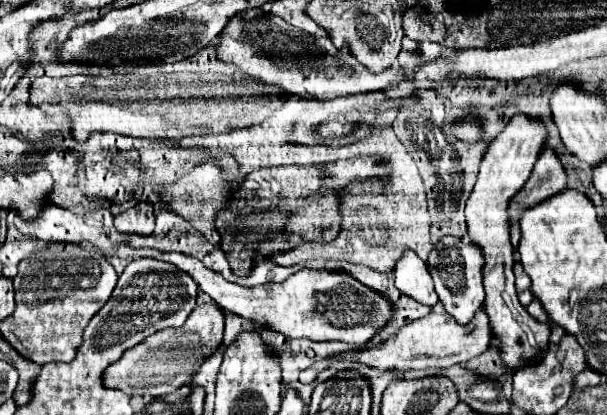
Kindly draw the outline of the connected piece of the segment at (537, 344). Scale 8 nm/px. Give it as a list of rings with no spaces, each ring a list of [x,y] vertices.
[[[517,114],[509,120],[505,130],[491,142],[487,148],[481,170],[477,176],[477,184],[467,200],[465,224],[467,236],[473,244],[479,244],[485,266],[483,266],[483,286],[485,286],[485,312],[491,324],[493,338],[499,340],[501,362],[509,370],[523,368],[525,362],[533,362],[549,346],[549,324],[541,324],[533,320],[527,310],[519,304],[515,292],[515,276],[513,276],[513,246],[509,242],[509,202],[527,182],[537,156],[541,154],[545,144],[545,126],[539,120]]]

